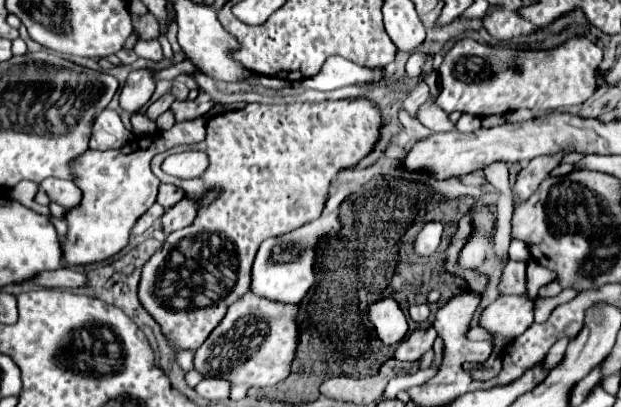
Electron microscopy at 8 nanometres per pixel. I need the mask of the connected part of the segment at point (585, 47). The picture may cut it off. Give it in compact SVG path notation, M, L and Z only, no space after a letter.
M575 35L555 49L501 49L479 47L473 39L457 41L445 55L439 77L441 93L437 103L447 111L473 113L487 117L493 113L509 113L515 109L555 111L561 107L581 105L597 91L595 67L601 63L603 51L591 39Z

